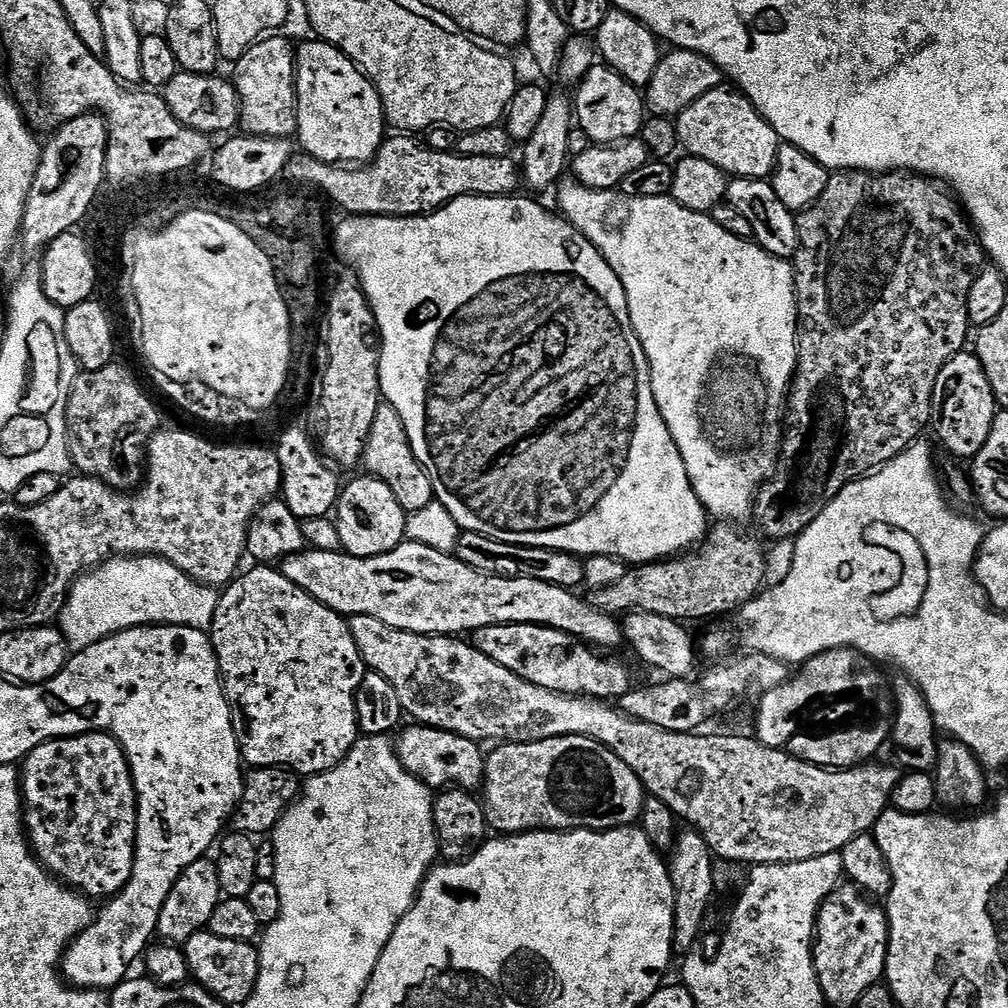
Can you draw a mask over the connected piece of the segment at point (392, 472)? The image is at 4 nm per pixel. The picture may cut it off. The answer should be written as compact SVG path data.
M382 402L378 406L378 414L374 414L374 426L370 426L370 438L364 447L362 468L367 475L375 476L377 480L390 486L394 498L398 498L398 506L402 506L405 514L422 510L436 500L430 478L410 446L406 426L402 426L398 410L394 410L394 406L390 406L387 402Z

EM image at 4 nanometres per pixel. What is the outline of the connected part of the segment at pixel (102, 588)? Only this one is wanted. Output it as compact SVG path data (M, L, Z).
M118 556L105 560L99 568L84 573L68 592L68 601L58 617L58 627L68 640L68 647L79 650L112 636L115 632L124 632L127 628L155 626L158 624L181 624L187 628L196 628L199 632L208 632L214 622L214 614L220 601L215 587L200 584L187 576L178 566L174 566L161 556Z

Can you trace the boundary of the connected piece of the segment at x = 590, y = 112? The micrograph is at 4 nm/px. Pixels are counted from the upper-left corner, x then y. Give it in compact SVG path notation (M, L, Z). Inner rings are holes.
M596 62L580 80L574 92L574 116L578 127L586 130L593 145L617 144L634 140L641 135L640 127L646 117L646 100L641 89L635 88L622 74L603 62ZM577 91L577 92L576 92ZM576 92L576 96L575 96Z

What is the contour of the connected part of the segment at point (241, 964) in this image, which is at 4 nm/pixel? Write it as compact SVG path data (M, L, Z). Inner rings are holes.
M207 930L194 934L184 945L182 951L191 979L225 1006L243 1006L254 994L254 986L260 973L260 950L255 943L234 942L234 938L218 938L218 934Z

